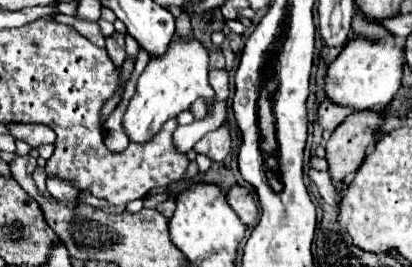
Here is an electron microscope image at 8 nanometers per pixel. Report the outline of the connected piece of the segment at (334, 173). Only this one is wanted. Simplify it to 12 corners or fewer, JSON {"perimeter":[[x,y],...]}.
{"perimeter":[[352,112],[332,132],[326,160],[334,180],[360,168],[382,120]]}

